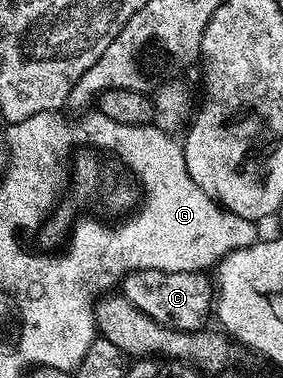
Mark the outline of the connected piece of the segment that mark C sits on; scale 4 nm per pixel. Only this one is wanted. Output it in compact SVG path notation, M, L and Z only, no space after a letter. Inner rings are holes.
M134 270L120 283L120 293L144 316L150 316L173 330L200 330L207 325L216 297L215 287L202 272L164 272L163 270Z

